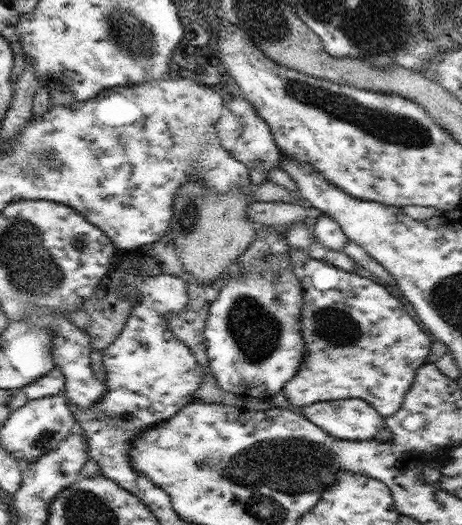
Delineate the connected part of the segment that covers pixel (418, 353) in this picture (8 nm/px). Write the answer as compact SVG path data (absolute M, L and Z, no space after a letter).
M307 258L303 267L300 268L299 274L301 275L301 281L303 286L303 306L301 315L301 332L303 340L305 341L306 353L303 357L301 366L297 371L297 374L289 380L283 387L282 393L288 402L288 408L291 410L299 411L301 407L311 406L318 402L358 398L366 400L373 408L382 416L391 416L400 409L403 399L407 394L407 391L411 388L414 378L419 374L419 368L425 364L427 356L429 356L433 341L423 331L423 328L413 320L413 316L410 316L405 309L403 309L403 302L398 297L393 296L391 292L387 291L387 287L383 286L371 278L357 274L356 271L349 272L336 266L333 266L329 261L315 260Z

